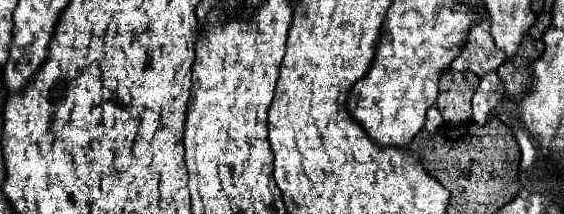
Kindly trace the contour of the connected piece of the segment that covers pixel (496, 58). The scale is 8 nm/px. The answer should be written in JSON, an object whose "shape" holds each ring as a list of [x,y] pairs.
{"shape":[[[485,17],[471,29],[461,57],[451,63],[451,71],[471,71],[477,77],[483,77],[487,71],[495,71],[503,61],[505,53],[495,47],[489,33],[489,17]]]}

